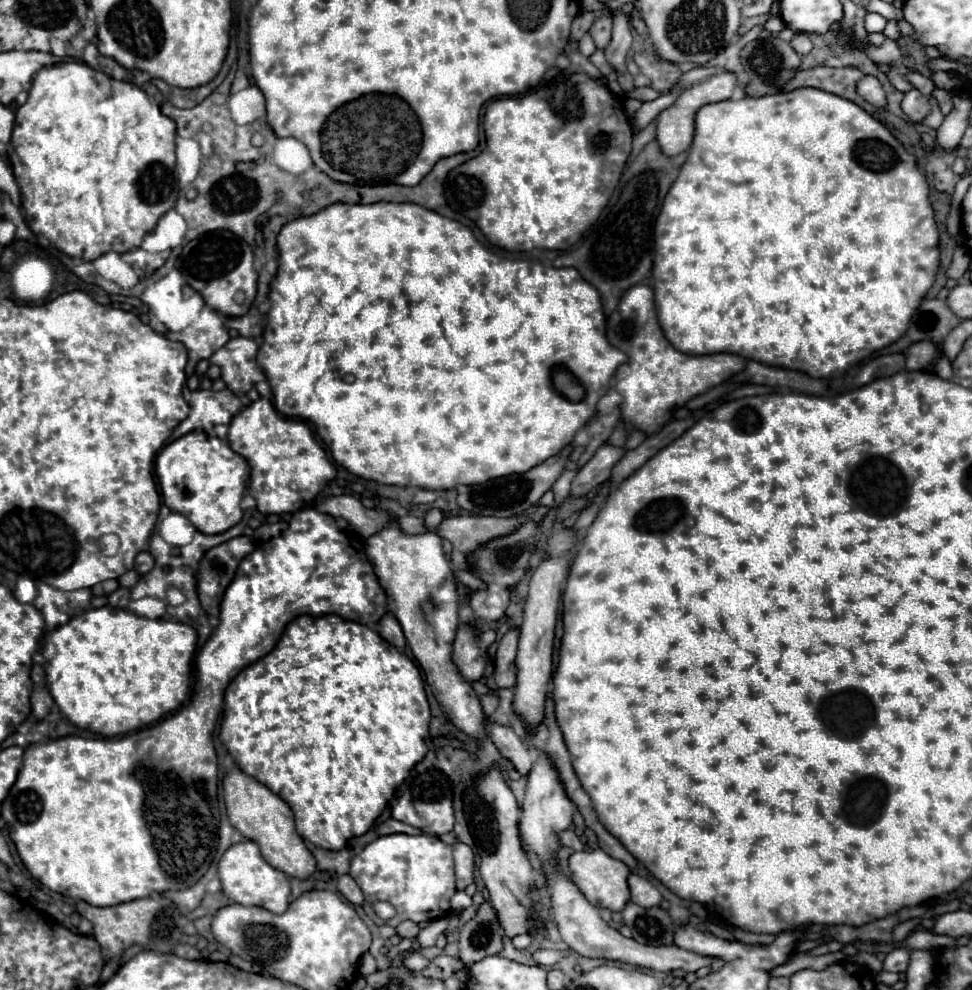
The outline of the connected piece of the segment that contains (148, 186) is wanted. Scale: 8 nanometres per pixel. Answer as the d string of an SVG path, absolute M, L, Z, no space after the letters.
M60 62L42 68L28 92L28 100L16 110L14 132L7 152L22 190L22 212L28 226L46 236L60 252L96 260L106 252L138 248L144 234L160 216L174 208L174 138L176 122L160 112L160 106L136 84L114 80L82 62Z

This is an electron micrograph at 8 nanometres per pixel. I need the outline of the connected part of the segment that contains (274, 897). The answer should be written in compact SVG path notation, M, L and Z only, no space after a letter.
M252 840L232 844L218 862L218 878L222 882L222 892L242 906L262 906L274 914L284 912L290 900L290 878L284 872L272 868L260 854L260 848Z

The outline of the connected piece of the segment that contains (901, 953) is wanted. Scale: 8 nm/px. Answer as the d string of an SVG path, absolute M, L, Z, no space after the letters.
M894 948L882 962L882 968L886 972L904 972L908 968L908 962L910 962L910 952L906 948Z

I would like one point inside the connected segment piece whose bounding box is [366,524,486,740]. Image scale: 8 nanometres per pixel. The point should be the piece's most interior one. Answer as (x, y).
(418, 581)

